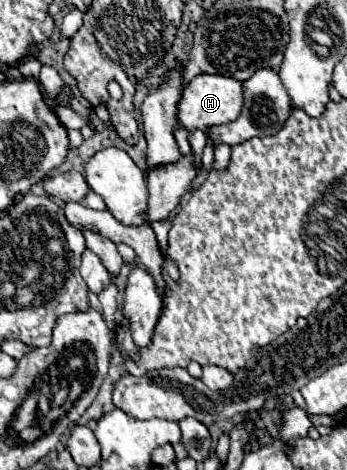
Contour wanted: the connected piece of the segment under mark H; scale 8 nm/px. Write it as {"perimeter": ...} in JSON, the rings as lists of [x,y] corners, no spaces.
{"perimeter":[[[198,75],[194,77],[182,91],[178,101],[178,125],[196,131],[196,129],[208,129],[212,125],[230,123],[240,115],[242,107],[242,83],[224,75]]]}

